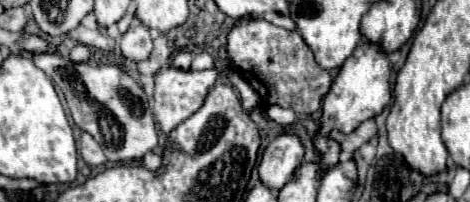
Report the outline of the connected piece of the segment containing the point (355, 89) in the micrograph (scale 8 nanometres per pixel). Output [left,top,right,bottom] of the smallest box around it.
[313,43,391,177]

